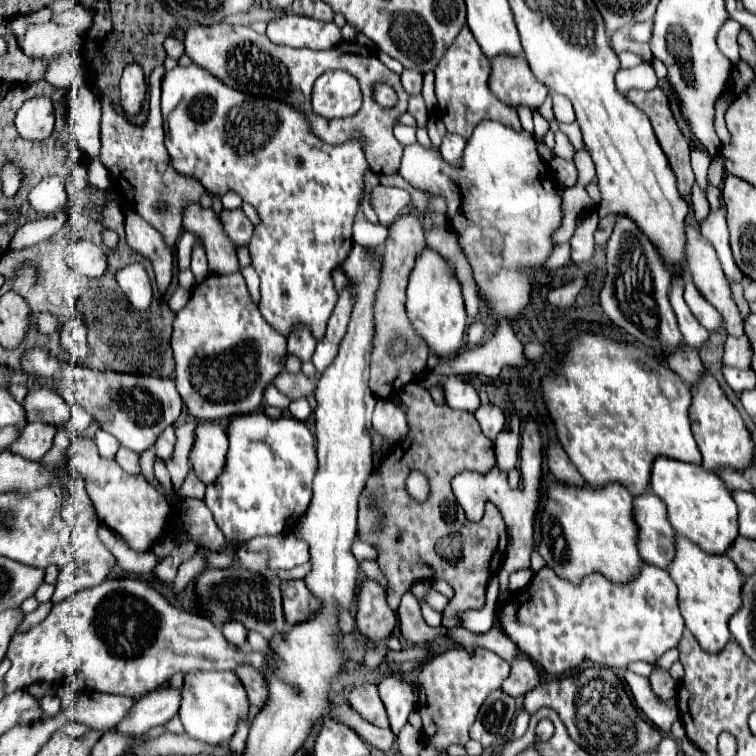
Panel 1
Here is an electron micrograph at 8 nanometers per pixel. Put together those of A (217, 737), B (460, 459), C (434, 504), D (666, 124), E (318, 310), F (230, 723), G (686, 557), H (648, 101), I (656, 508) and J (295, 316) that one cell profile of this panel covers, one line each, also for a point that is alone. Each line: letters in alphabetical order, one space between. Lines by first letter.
A F
B C
D H
E J
G
I

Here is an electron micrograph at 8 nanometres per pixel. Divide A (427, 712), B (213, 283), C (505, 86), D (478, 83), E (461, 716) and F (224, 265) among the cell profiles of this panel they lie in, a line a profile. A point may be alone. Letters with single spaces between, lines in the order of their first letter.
A E
B
C
D
F

